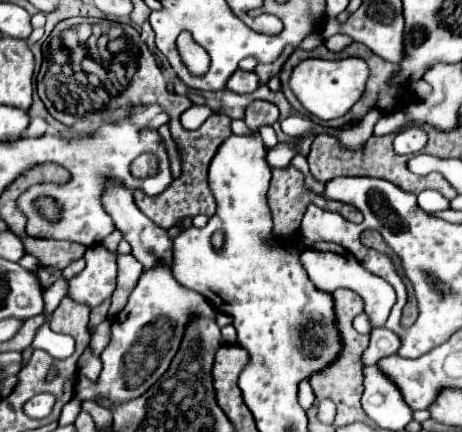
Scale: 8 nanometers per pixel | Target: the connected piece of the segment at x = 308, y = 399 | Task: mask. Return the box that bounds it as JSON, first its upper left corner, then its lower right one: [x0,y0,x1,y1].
[298,380,314,410]

